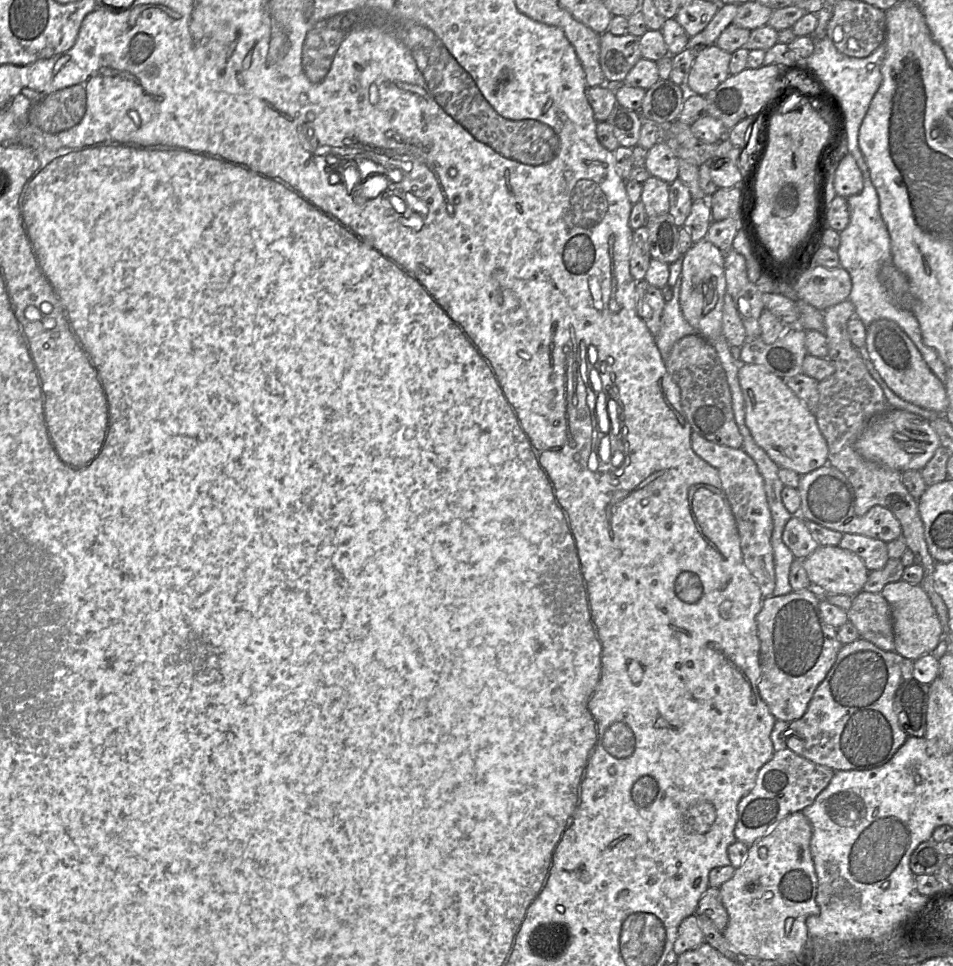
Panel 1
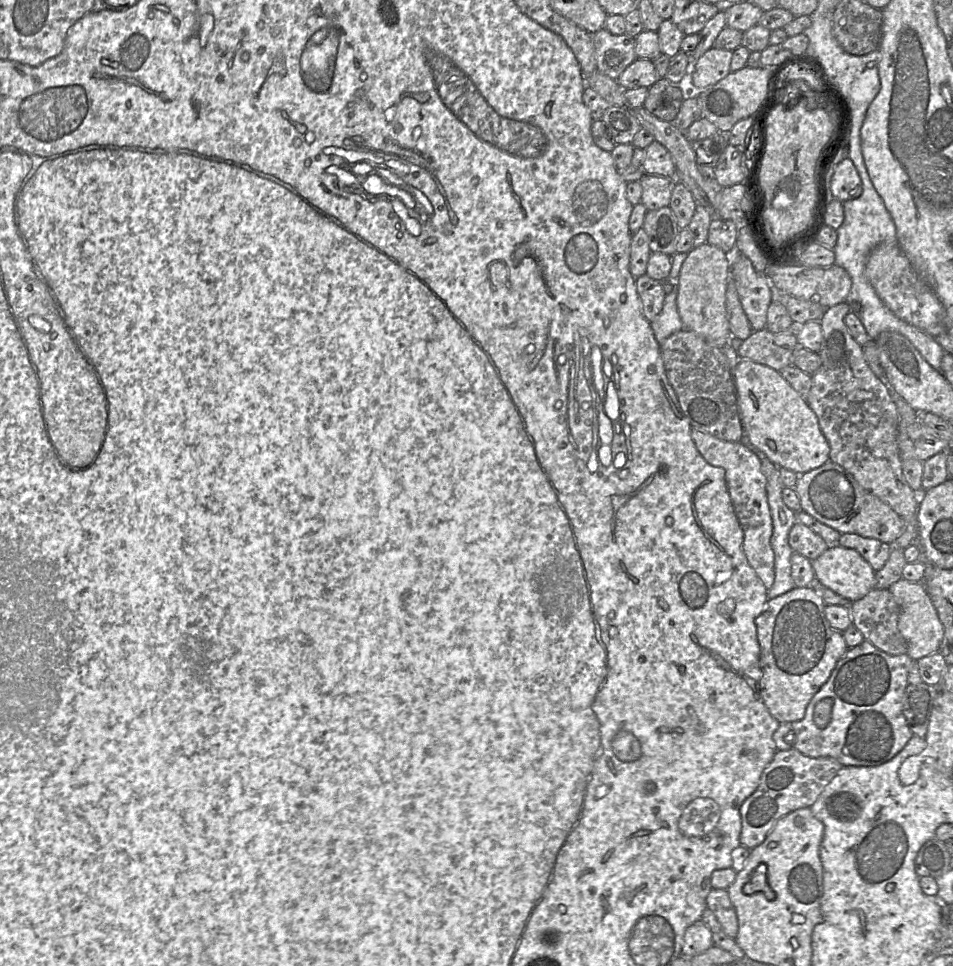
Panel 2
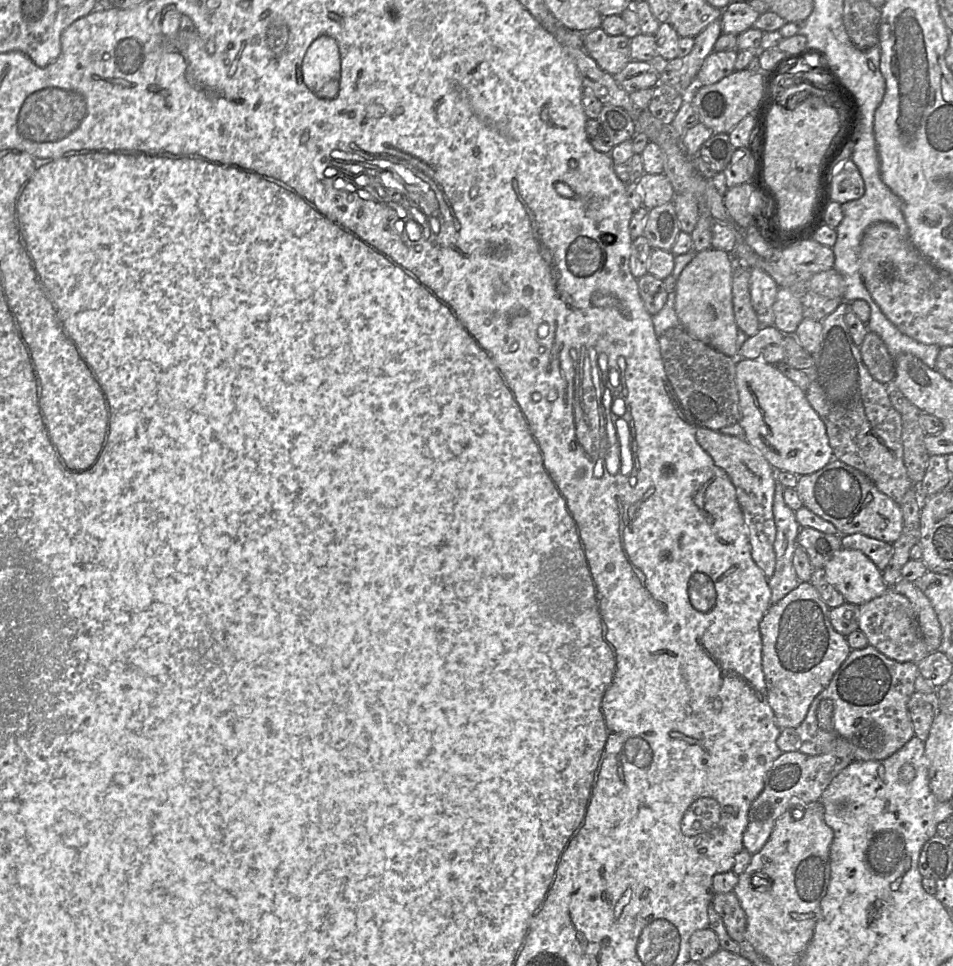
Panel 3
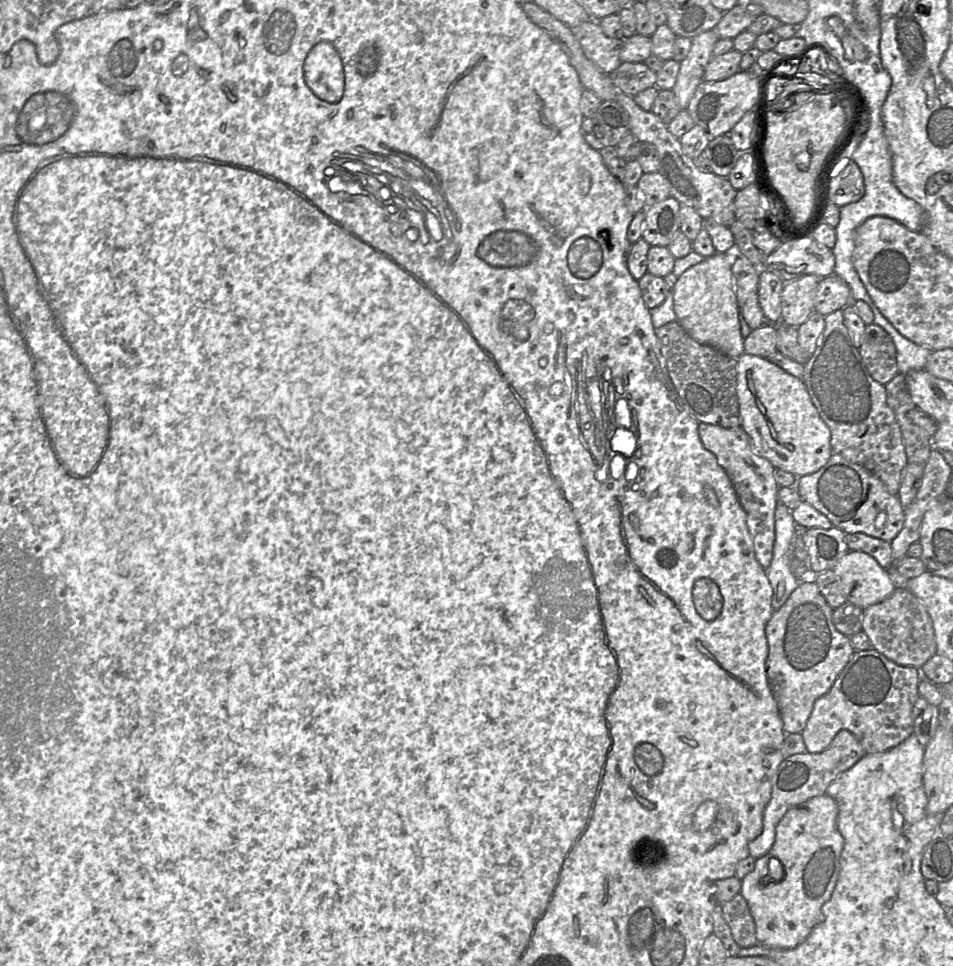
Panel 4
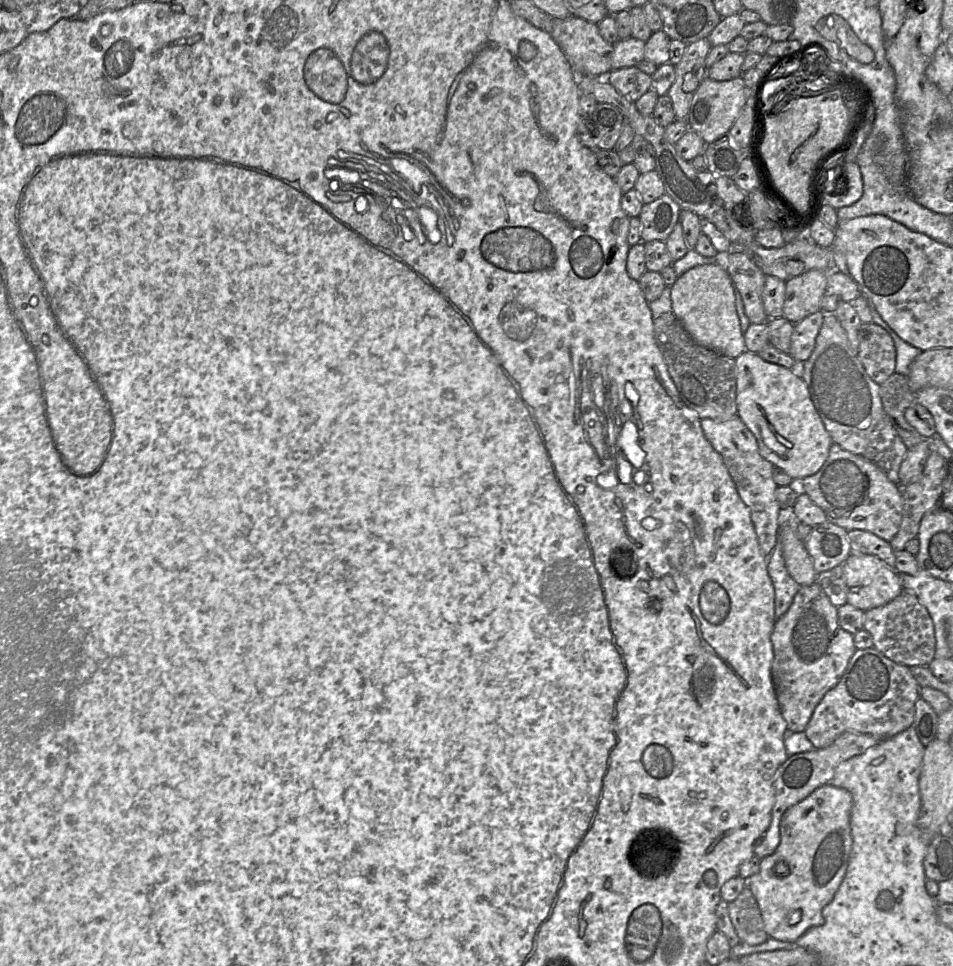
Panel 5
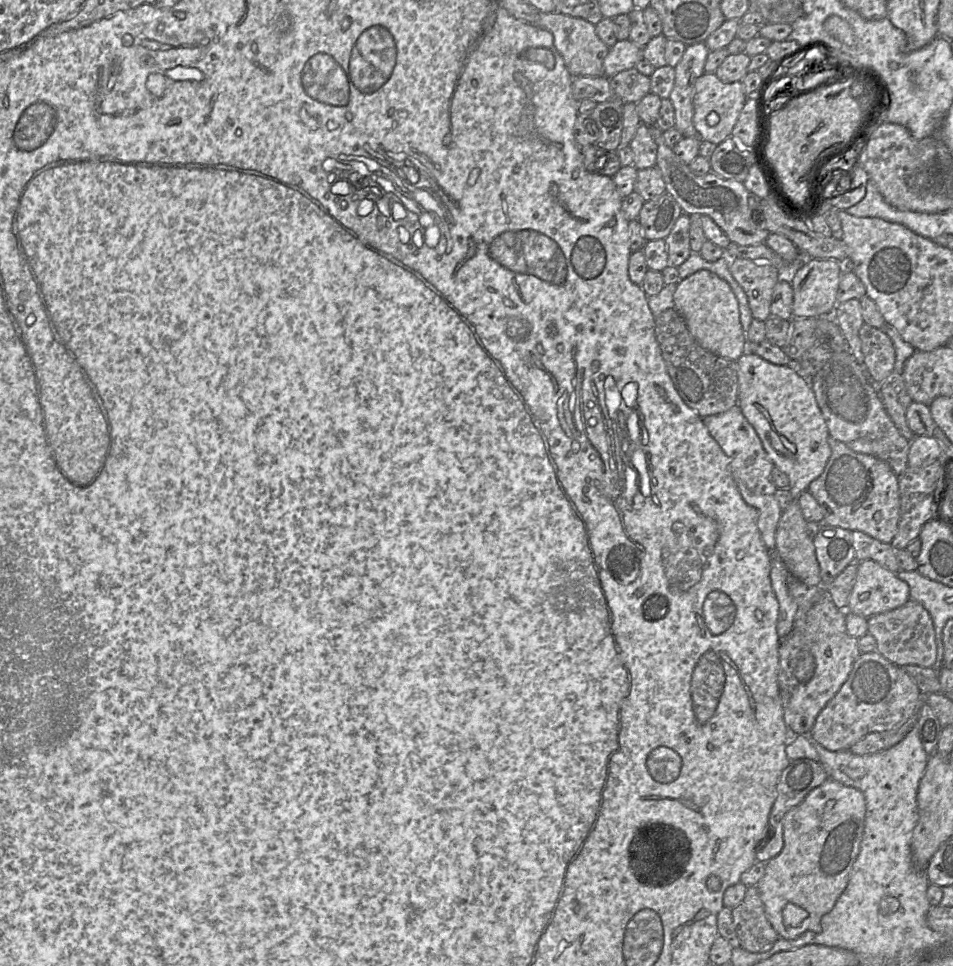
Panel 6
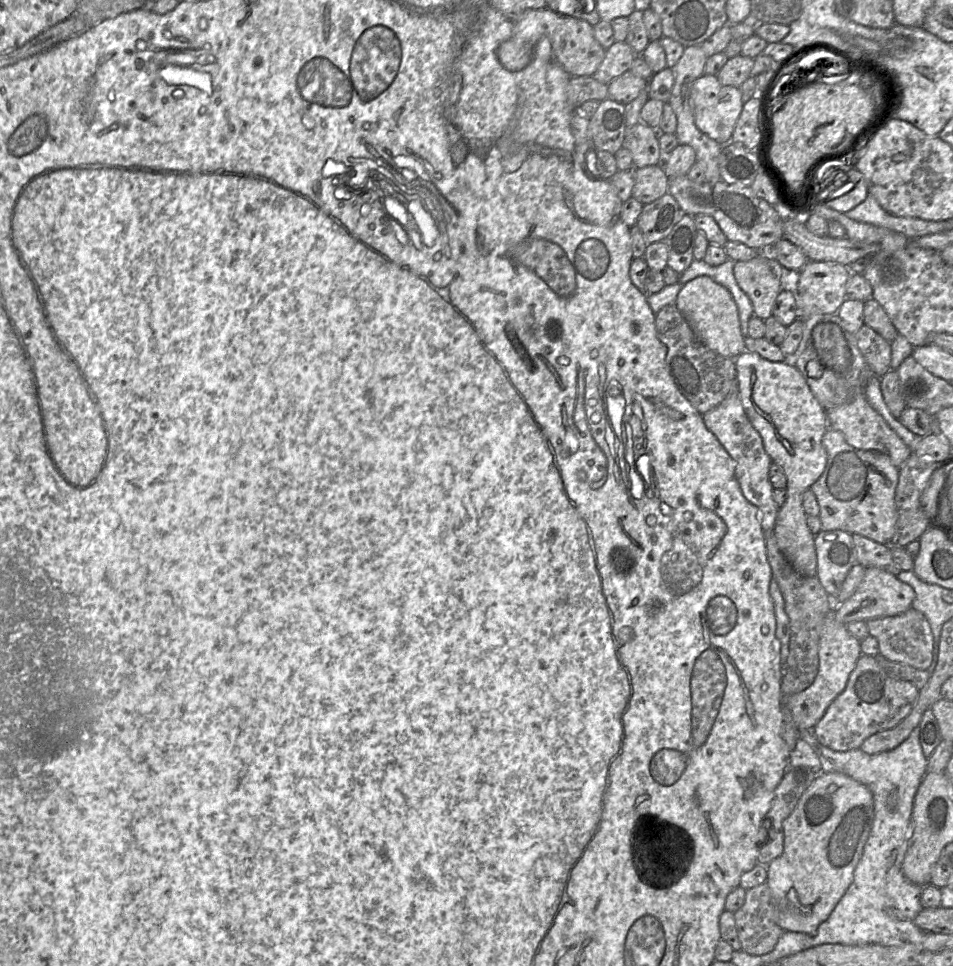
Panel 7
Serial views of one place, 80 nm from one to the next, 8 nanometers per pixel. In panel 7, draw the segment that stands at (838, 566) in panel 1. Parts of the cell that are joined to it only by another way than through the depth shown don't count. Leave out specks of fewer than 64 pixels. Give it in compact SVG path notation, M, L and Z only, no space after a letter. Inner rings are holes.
M865 567L865 574L860 585L854 594L845 602L838 604L834 602L836 607L836 618L839 622L847 625L853 621L868 621L875 618L883 618L887 616L895 616L901 614L912 607L915 599L914 589L907 583L900 581L895 575L877 567Z

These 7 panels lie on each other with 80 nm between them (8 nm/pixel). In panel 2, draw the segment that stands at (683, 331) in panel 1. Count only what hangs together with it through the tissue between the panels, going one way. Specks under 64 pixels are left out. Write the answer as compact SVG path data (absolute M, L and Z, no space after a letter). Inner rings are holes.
M678 278L671 279L673 289L665 296L660 313L650 322L656 341L661 344L670 335L684 329L679 316L676 299L678 295Z

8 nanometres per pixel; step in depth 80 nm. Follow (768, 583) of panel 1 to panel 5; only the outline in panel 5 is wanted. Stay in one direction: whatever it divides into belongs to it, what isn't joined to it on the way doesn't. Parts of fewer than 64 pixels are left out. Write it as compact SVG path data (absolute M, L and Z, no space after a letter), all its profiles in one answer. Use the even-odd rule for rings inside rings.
M739 417L725 421L710 418L700 420L701 428L712 447L722 456L738 495L750 509L751 520L757 535L760 549L769 557L778 542L781 525L781 508L775 495L778 485L773 479L774 465L759 453L757 440Z

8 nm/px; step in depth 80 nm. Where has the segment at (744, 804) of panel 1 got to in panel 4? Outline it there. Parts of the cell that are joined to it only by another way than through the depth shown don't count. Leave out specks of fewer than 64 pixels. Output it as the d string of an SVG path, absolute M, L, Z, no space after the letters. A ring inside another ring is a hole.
M840 730L830 743L830 745L818 753L798 753L788 756L778 766L771 781L771 797L763 812L763 829L759 836L749 843L749 853L753 858L757 859L769 852L774 841L776 826L782 819L785 813L792 807L806 802L807 800L826 794L826 789L832 781L834 781L841 773L851 768L861 758L866 755L866 752L860 742L848 730Z

